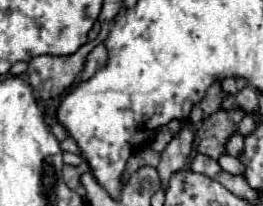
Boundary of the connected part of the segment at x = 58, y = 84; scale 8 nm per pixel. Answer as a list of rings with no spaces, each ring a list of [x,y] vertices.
[[[102,23],[98,37],[80,46],[70,56],[36,56],[28,62],[28,80],[30,86],[42,96],[52,98],[64,92],[68,86],[74,84],[78,74],[84,68],[84,60],[88,52],[98,44],[103,43],[110,32],[110,24]]]

